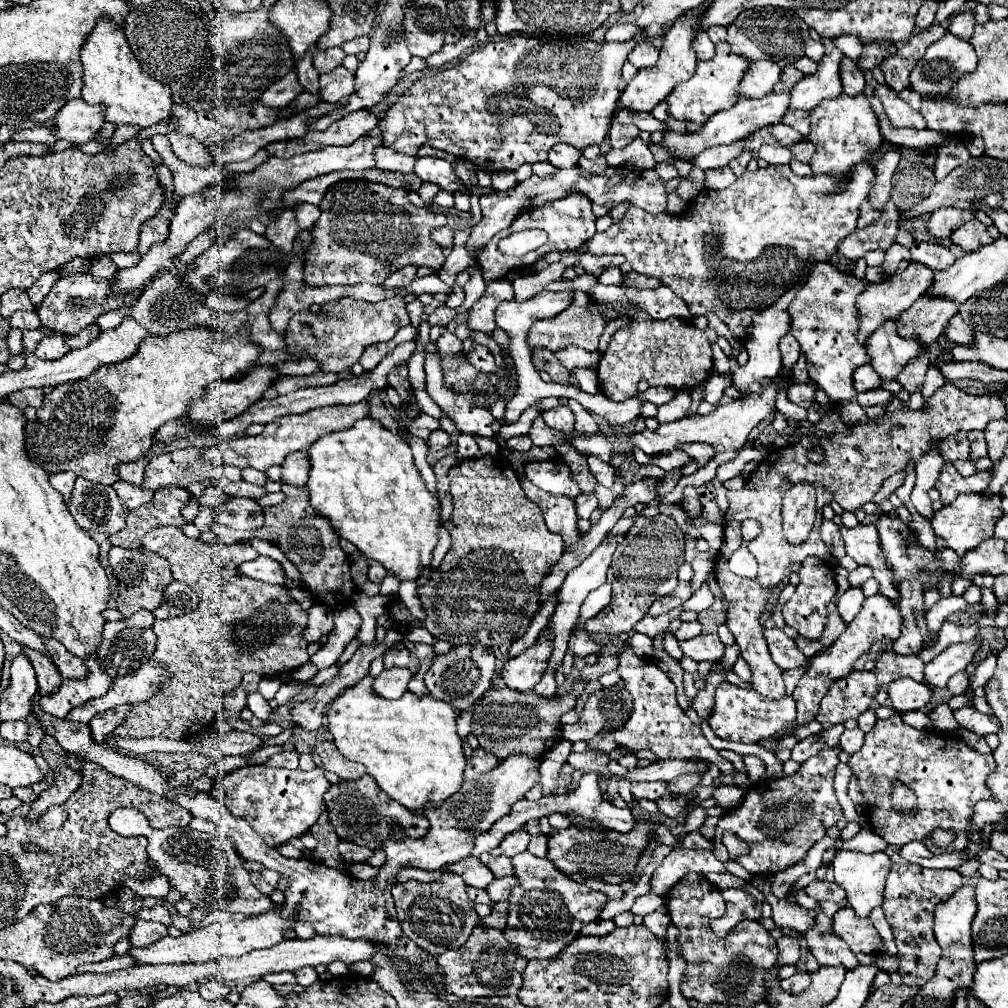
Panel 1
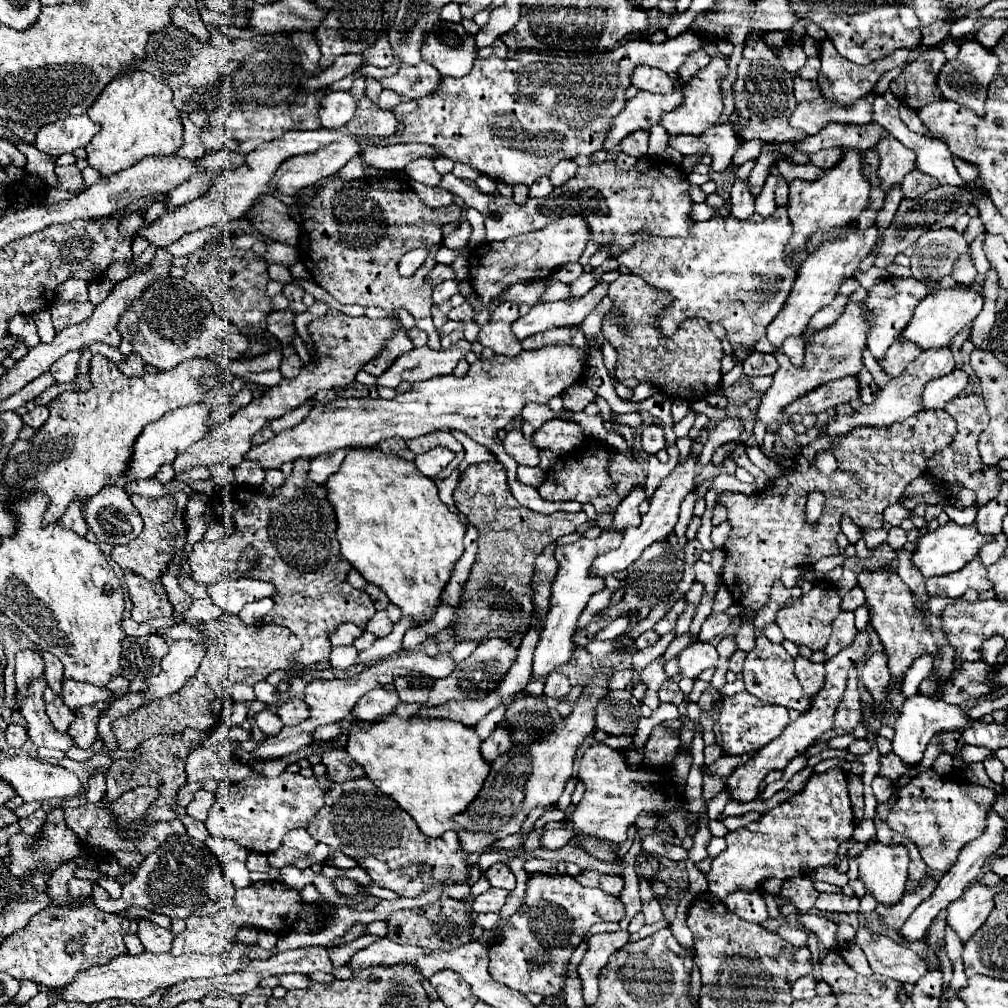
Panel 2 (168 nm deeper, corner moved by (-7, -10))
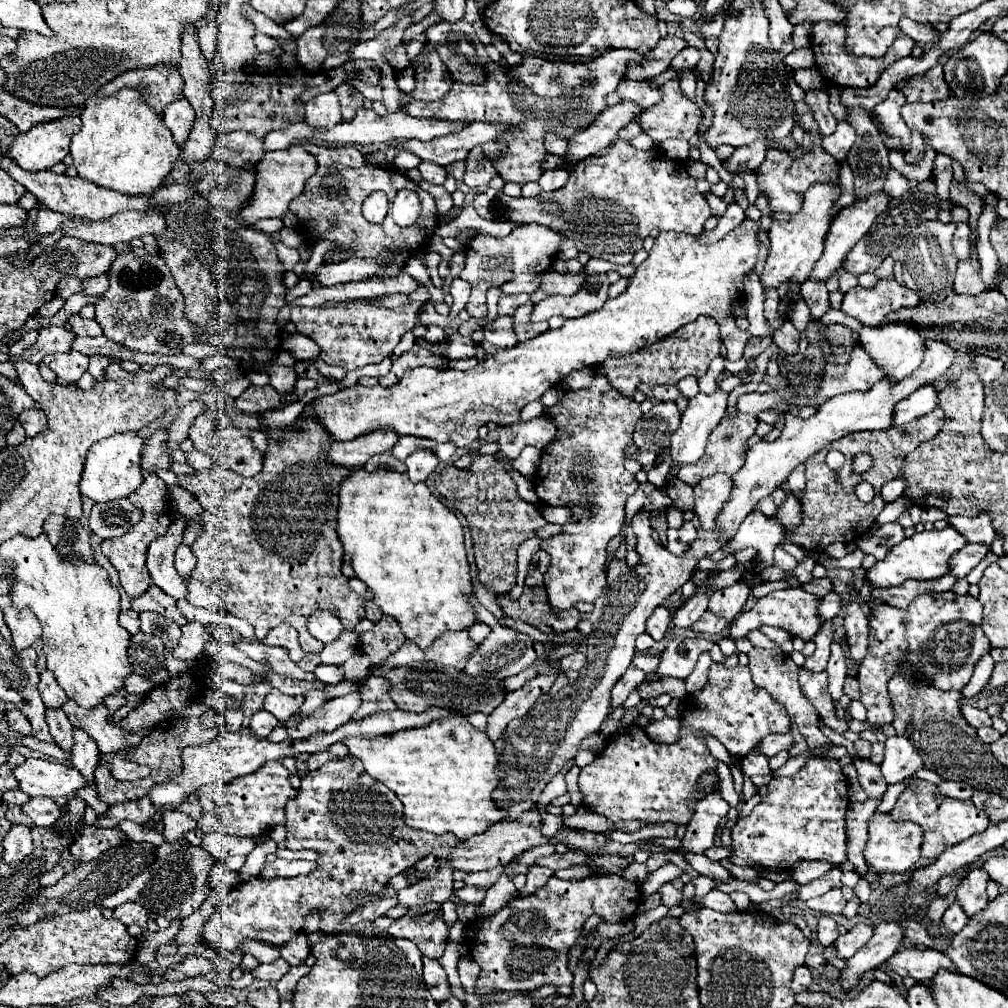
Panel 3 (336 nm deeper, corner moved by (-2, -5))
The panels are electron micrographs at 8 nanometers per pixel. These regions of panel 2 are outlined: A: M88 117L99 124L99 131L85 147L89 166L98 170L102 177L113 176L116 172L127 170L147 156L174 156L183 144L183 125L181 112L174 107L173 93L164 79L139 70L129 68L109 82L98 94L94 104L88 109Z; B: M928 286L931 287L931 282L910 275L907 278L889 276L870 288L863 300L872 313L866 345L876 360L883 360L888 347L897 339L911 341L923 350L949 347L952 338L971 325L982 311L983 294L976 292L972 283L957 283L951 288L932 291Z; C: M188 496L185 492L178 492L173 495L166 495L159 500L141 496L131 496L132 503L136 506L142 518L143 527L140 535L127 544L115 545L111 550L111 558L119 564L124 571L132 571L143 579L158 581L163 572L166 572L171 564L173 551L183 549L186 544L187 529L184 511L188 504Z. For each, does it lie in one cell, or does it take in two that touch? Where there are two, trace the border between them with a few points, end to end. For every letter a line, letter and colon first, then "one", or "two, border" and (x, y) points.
A: one
B: two, border (930, 292), (916, 304), (909, 321), (897, 335), (898, 338)
C: one

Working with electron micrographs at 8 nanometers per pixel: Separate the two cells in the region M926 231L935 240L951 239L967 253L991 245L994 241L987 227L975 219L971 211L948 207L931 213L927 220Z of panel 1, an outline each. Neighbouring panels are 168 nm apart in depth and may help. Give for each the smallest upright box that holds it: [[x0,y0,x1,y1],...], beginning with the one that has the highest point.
[[926,207,974,240],[950,218,994,253]]

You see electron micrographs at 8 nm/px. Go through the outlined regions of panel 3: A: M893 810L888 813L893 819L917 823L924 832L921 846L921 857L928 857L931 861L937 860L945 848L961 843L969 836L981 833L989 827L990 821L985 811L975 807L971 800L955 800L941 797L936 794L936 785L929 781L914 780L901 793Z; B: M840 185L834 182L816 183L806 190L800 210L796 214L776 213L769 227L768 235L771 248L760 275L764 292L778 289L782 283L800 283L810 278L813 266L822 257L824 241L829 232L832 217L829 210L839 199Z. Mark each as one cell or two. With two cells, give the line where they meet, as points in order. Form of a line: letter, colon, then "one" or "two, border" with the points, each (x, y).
A: one
B: one

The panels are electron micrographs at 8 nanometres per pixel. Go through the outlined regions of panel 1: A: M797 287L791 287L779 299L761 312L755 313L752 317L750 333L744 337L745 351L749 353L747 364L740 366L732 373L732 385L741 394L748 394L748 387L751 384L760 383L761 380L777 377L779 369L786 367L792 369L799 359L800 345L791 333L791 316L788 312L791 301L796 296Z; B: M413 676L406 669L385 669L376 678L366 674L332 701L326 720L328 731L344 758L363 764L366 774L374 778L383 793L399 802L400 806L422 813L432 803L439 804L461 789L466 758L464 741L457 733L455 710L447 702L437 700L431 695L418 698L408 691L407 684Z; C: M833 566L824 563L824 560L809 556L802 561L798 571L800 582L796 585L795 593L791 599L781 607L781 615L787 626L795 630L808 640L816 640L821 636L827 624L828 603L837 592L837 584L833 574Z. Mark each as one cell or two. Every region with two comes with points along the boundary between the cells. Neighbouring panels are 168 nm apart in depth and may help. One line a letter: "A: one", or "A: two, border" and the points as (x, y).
A: two, border (788, 333), (778, 341), (777, 345), (783, 366)
B: two, border (374, 678), (371, 688), (381, 697), (398, 698), (408, 691)
C: one

